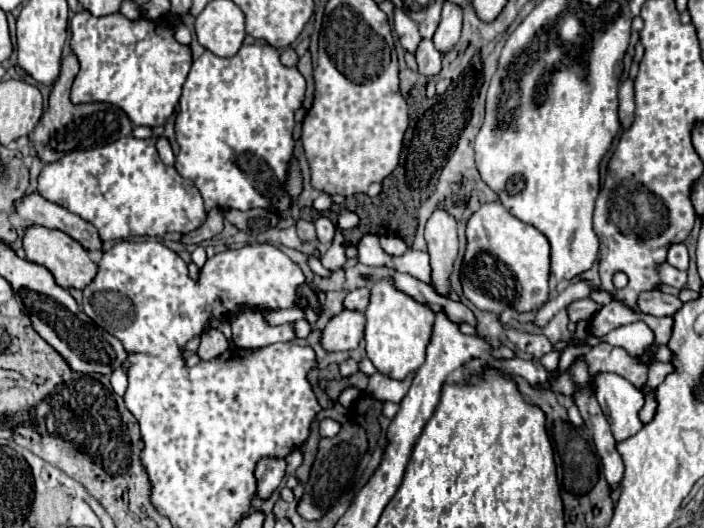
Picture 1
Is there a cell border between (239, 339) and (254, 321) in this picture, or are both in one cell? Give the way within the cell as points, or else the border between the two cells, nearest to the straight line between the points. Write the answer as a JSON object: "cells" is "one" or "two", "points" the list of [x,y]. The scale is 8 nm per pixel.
{"cells":"one","points":[[252,334]]}

